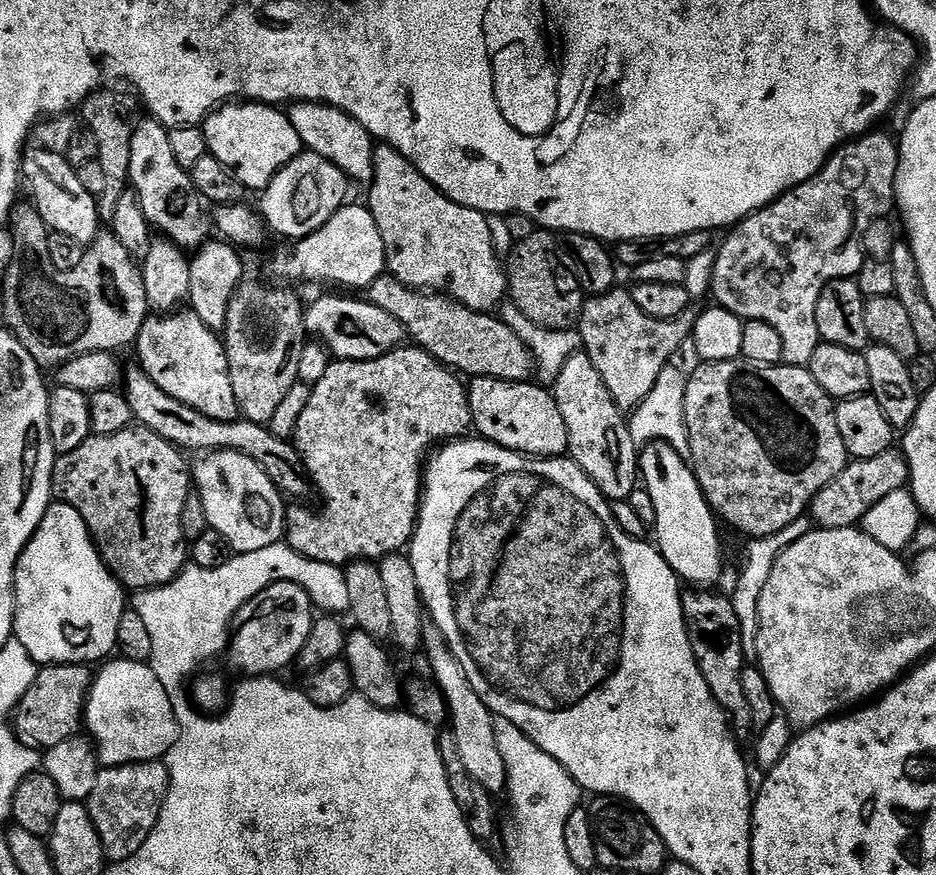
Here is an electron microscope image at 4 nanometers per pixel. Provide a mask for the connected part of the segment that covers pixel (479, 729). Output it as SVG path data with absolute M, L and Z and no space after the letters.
M429 627L425 631L423 647L426 652L428 648L428 664L432 667L433 676L431 679L448 703L453 740L451 743L455 747L462 766L466 766L466 774L470 774L470 778L474 778L474 782L481 784L488 793L503 793L508 786L508 775L502 758L502 750L498 746L494 714L484 705L482 698L478 698L474 686L468 680L468 672L460 669L461 661L454 658L454 654L440 637L440 631L436 627Z

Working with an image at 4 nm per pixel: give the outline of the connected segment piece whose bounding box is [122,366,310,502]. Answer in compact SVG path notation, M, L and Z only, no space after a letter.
M133 366L129 372L127 369L127 371L123 373L122 395L126 398L126 402L130 402L133 421L135 421L139 427L149 428L151 432L158 434L158 438L170 442L185 453L191 454L191 452L200 452L199 454L207 454L209 452L241 452L246 458L258 462L258 466L261 470L272 480L273 488L279 490L285 497L293 496L293 498L296 499L293 501L300 502L303 501L300 499L307 494L308 488L310 492L308 471L304 469L304 463L302 462L299 452L296 451L295 443L278 438L267 426L255 424L243 418L227 420L226 422L218 422L214 418L206 418L206 414L202 414L198 410L194 410L190 406L178 402L178 398L170 398L170 394L166 394L166 390L159 388L157 384L144 373L143 368L139 366Z

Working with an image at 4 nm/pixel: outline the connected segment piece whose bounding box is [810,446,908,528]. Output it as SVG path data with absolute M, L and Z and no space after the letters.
M899 447L887 448L878 458L866 458L865 460L852 460L826 486L812 499L810 520L816 528L854 528L863 521L864 516L886 494L894 494L894 490L905 487L908 484L908 463L904 461L903 451Z

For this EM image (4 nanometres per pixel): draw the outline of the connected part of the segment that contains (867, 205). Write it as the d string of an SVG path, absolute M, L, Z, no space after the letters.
M880 131L865 132L840 145L817 176L794 186L765 208L741 220L727 233L729 236L716 252L716 261L712 264L715 303L735 316L770 322L782 338L785 364L807 366L810 358L814 358L814 350L818 350L822 343L816 317L822 290L831 280L846 280L858 275L866 259L864 235L868 227L875 220L882 219L888 211L893 211L900 150L893 137L891 140Z

